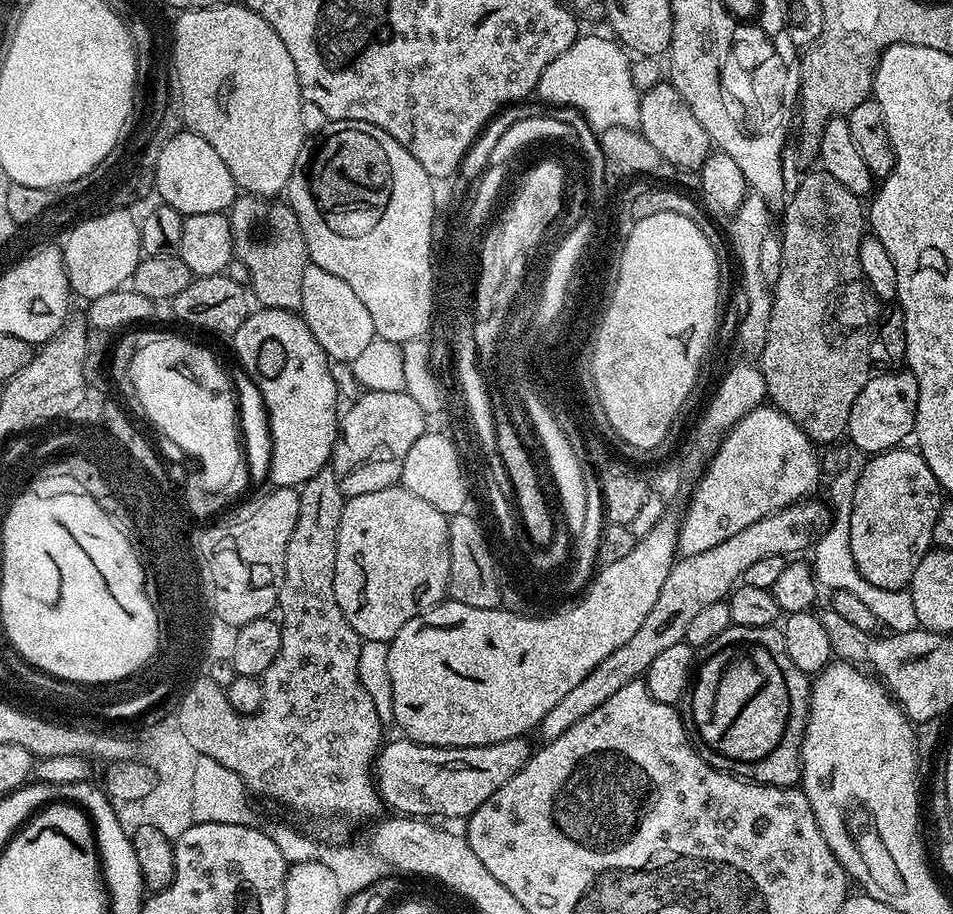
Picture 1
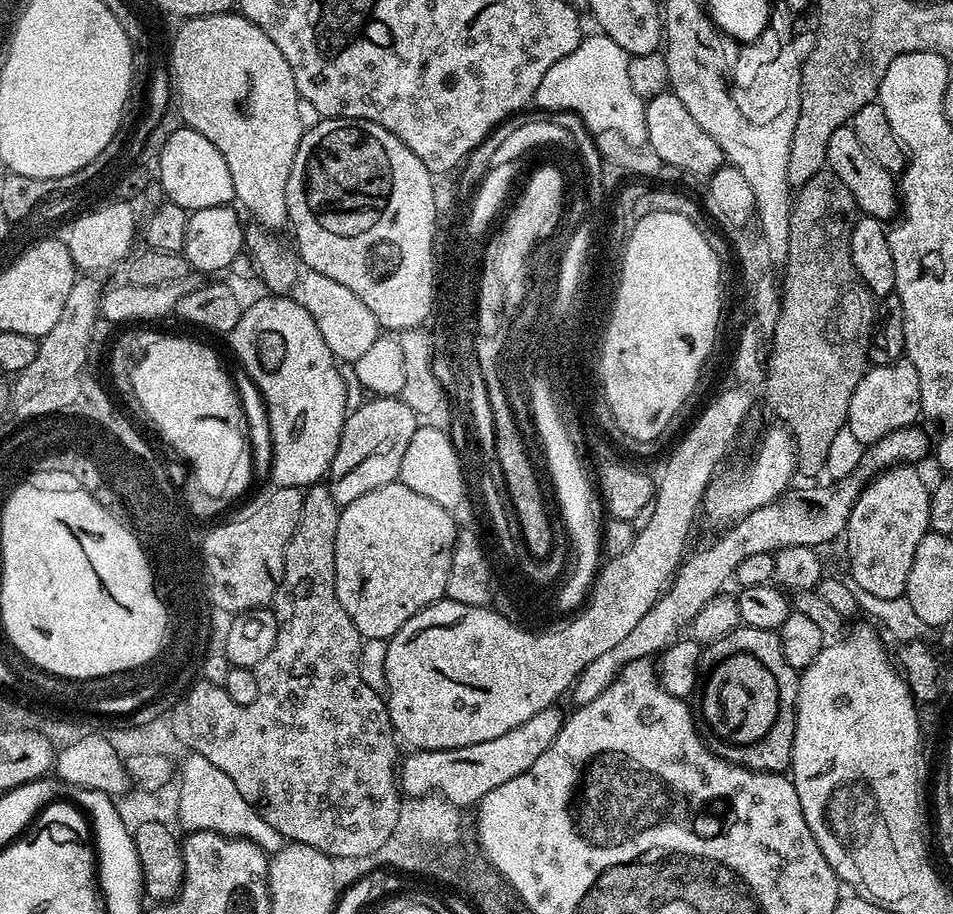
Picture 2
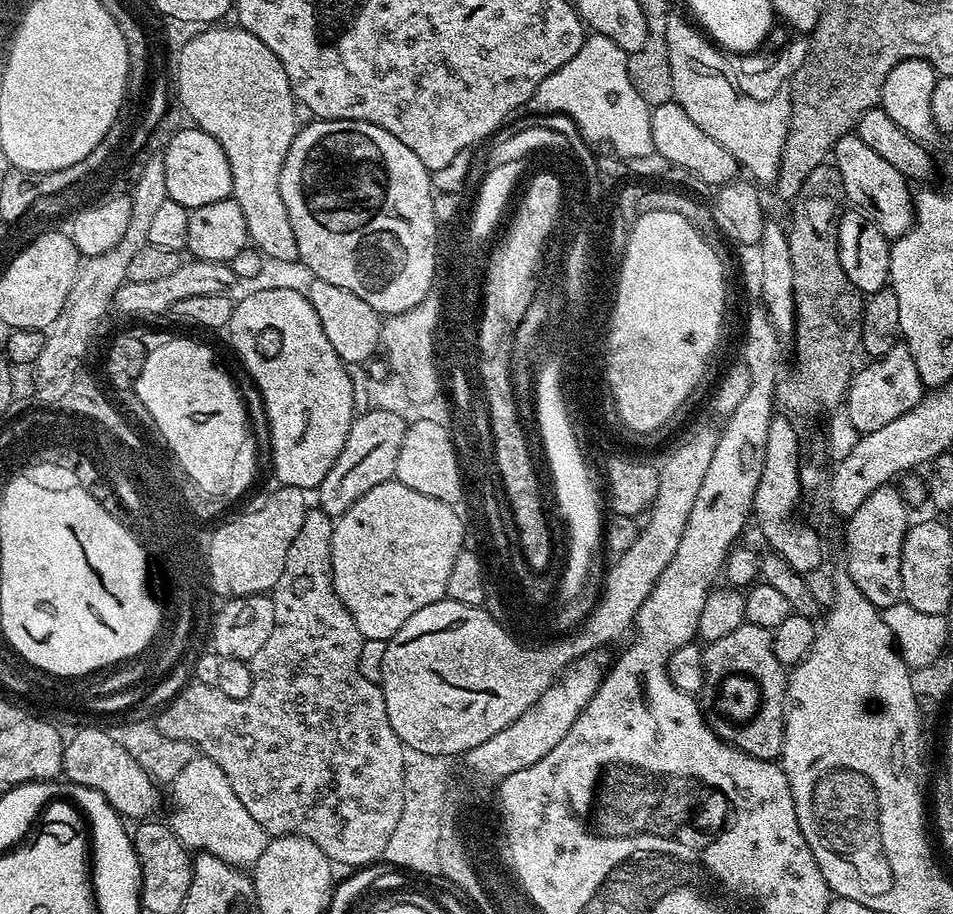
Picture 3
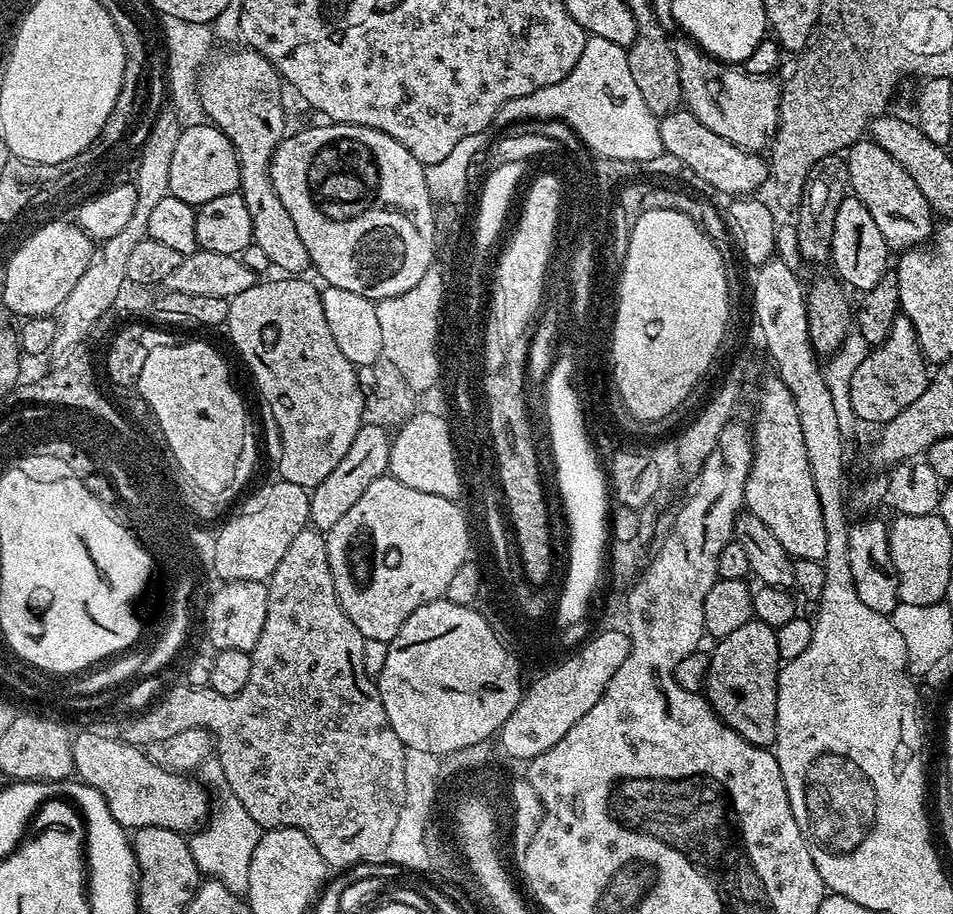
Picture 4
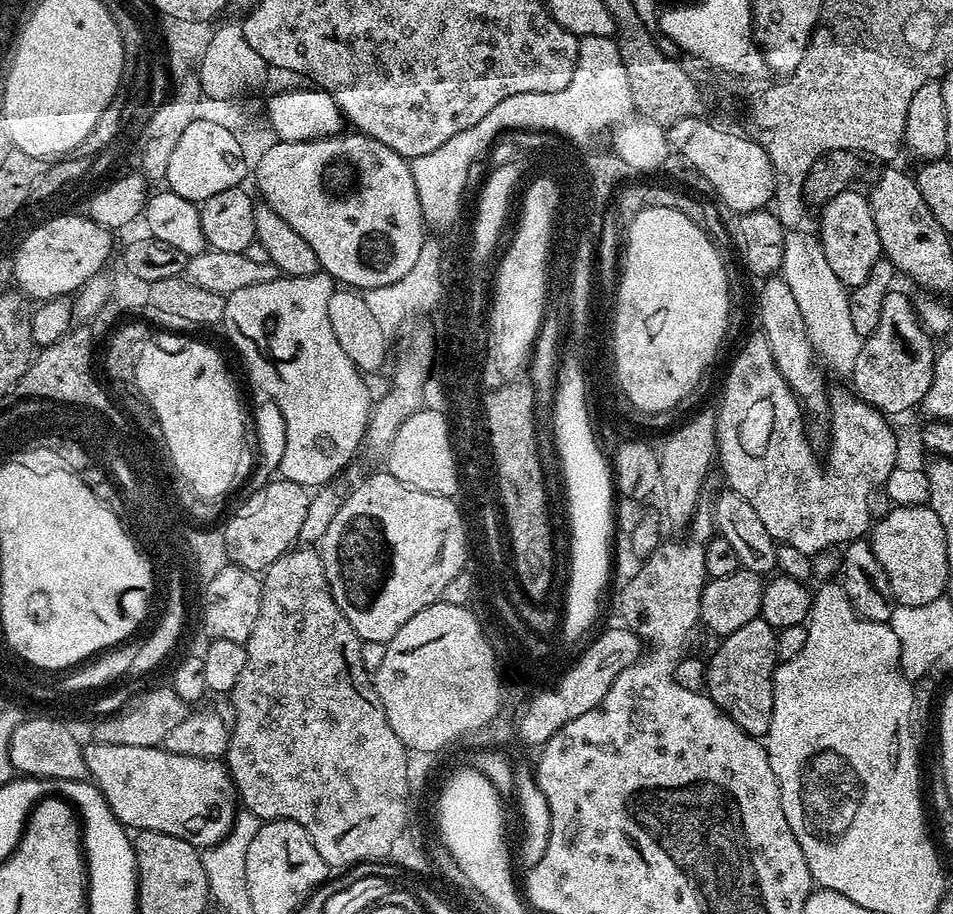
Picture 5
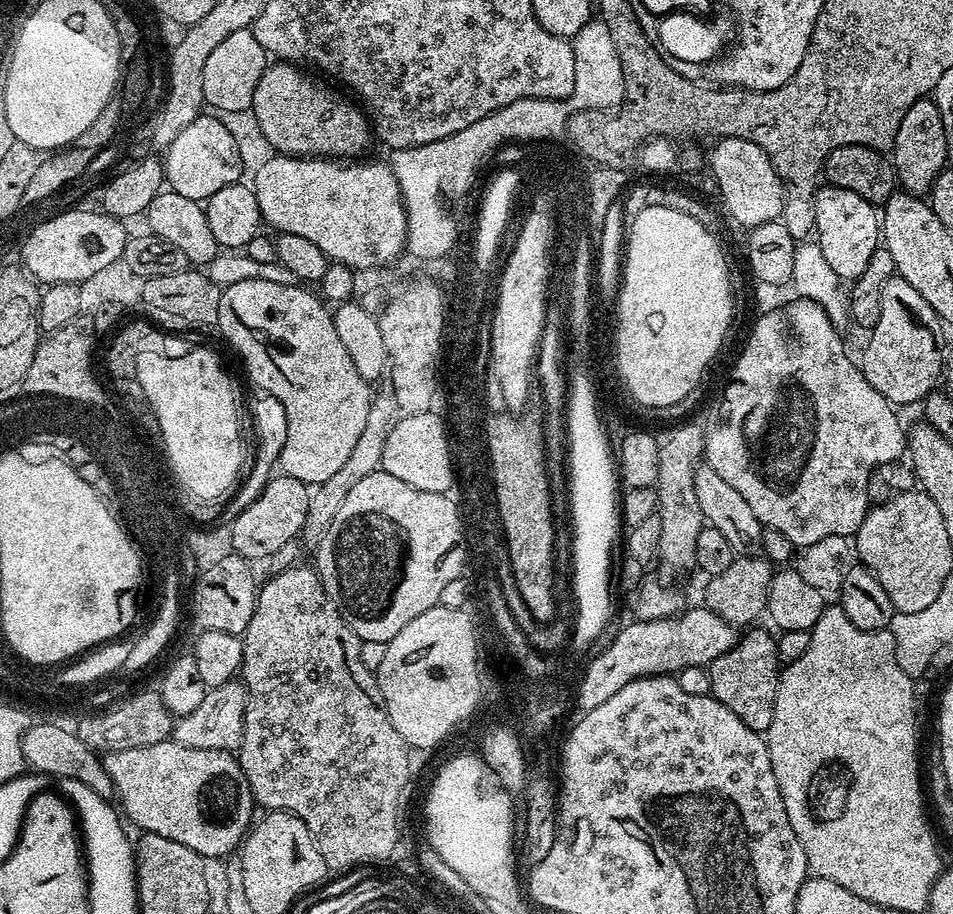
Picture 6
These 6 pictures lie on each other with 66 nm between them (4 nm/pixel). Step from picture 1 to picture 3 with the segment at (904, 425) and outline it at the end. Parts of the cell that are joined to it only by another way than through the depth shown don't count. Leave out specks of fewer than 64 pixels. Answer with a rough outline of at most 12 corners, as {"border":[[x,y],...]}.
{"border":[[903,342],[848,385],[860,433],[913,408],[926,389]]}

